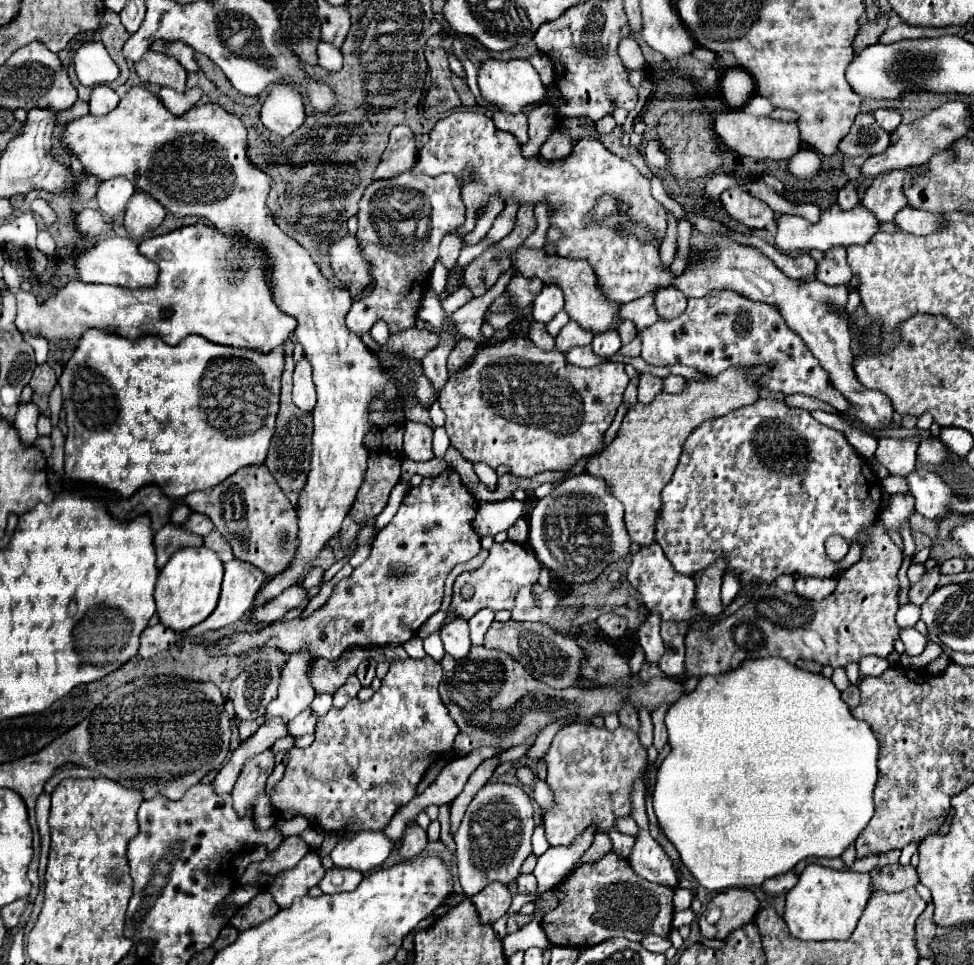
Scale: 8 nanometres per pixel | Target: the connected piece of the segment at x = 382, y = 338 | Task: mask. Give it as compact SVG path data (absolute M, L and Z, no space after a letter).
M378 321L372 331L370 331L372 339L378 343L378 345L386 345L388 339L390 339L390 333L388 333L388 325L384 325L384 321Z

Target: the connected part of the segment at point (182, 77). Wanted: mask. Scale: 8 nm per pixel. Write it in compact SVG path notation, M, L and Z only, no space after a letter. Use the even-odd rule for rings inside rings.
M150 49L140 61L134 63L134 67L142 83L156 83L160 87L186 91L186 71L174 57Z

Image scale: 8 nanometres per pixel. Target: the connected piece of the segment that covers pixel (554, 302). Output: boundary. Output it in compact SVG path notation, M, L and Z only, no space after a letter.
M544 285L540 295L534 299L534 319L540 323L548 323L562 309L564 309L562 291L556 285Z

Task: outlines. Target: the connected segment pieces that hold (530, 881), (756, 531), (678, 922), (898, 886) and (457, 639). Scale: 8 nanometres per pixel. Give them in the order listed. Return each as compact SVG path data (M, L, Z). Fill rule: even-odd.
M522 875L518 879L518 891L520 893L534 893L536 891L536 877L534 875Z
M758 399L754 405L748 407L740 407L736 411L730 411L724 417L712 419L712 421L704 421L698 429L692 431L692 435L688 437L688 441L684 443L682 455L680 455L680 463L674 471L672 481L666 485L666 489L662 489L662 505L656 517L656 533L658 533L658 545L664 549L666 559L672 563L672 567L678 573L684 575L694 575L696 571L704 569L706 565L710 565L712 561L716 561L716 557L728 557L728 571L734 569L740 575L742 585L748 585L754 579L764 581L764 585L772 585L776 577L780 575L794 575L794 577L834 577L844 573L846 569L850 569L862 555L862 545L858 543L858 533L868 527L870 523L874 523L878 507L880 507L880 499L882 499L882 483L876 477L874 469L854 451L854 447L846 441L846 437L836 431L830 429L822 423L818 423L816 419L812 419L812 415L804 409L794 409L788 407L784 401L776 401L776 399ZM830 535L840 535L848 541L850 549L844 555L842 561L830 561L824 549L824 543Z
M686 909L686 911L678 911L678 913L674 913L674 921L672 921L672 925L678 929L678 927L682 927L682 925L690 925L692 921L694 921L694 911L692 909Z
M888 865L882 869L876 867L872 871L872 877L874 877L874 891L888 891L888 893L904 891L920 883L920 877L912 865L906 865L906 867Z
M454 619L446 623L440 631L444 649L448 655L462 659L470 653L470 633L468 633L468 623L462 619Z

